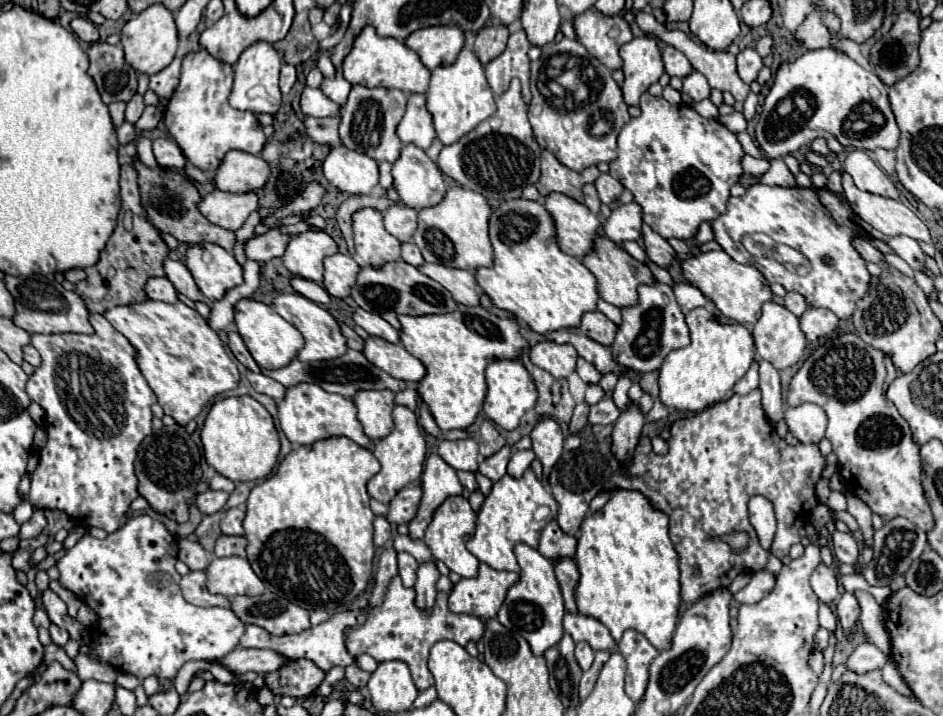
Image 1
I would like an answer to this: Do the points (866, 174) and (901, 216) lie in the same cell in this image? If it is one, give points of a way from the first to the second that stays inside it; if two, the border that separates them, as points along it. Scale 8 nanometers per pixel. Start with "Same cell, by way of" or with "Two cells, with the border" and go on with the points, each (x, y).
Two cells, with the border (842, 171), (847, 172), (847, 174), (853, 177), (855, 186), (859, 190), (893, 198), (893, 200), (901, 199)

